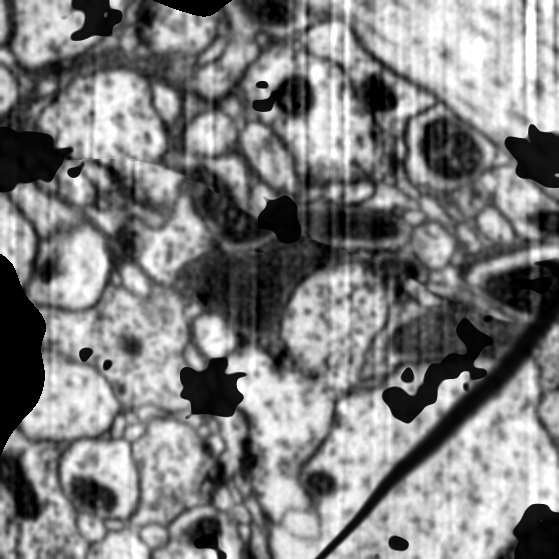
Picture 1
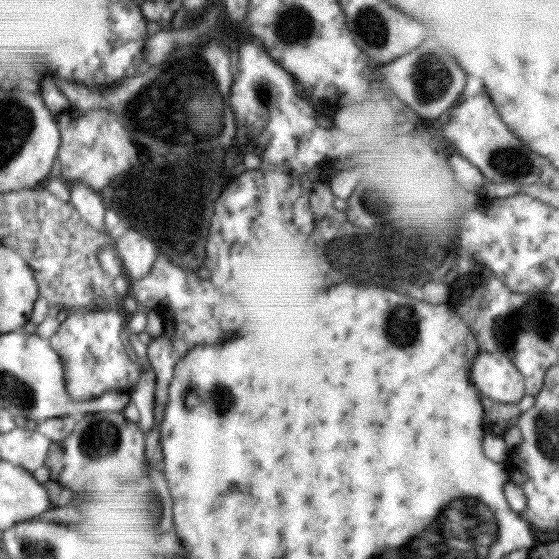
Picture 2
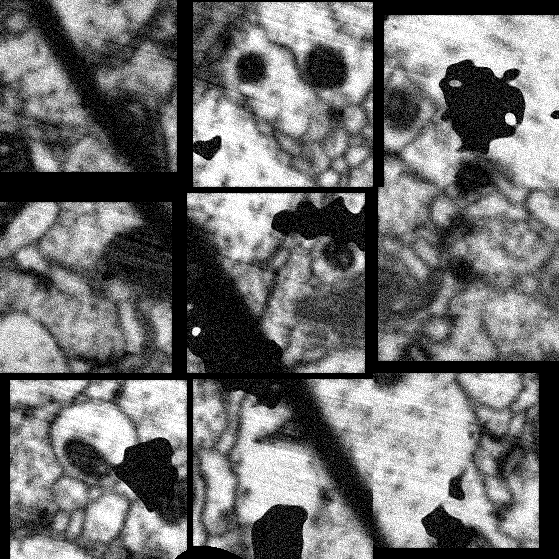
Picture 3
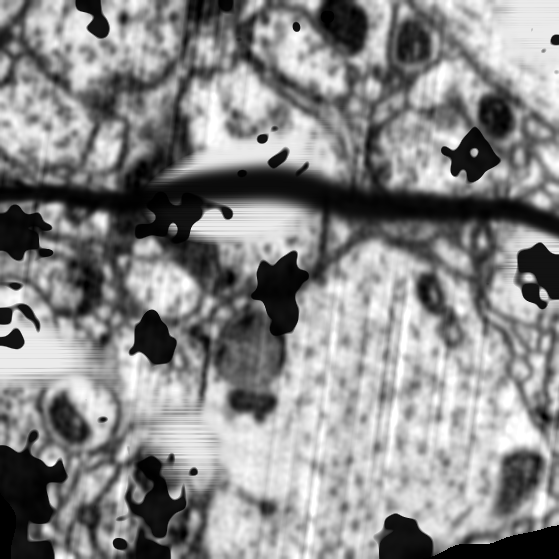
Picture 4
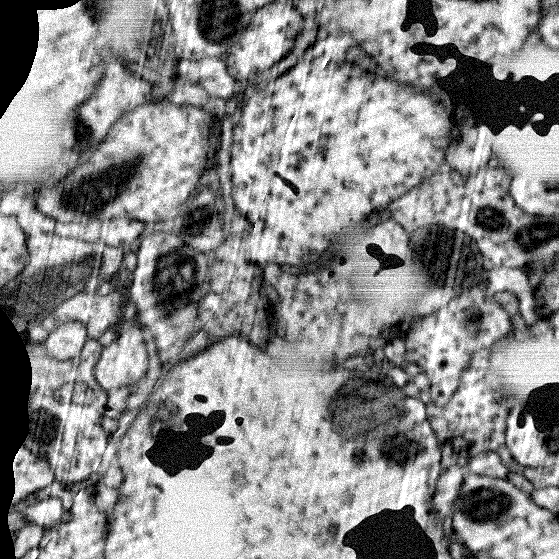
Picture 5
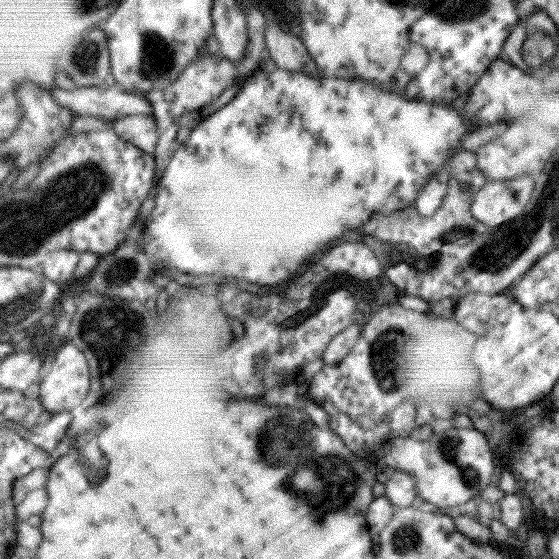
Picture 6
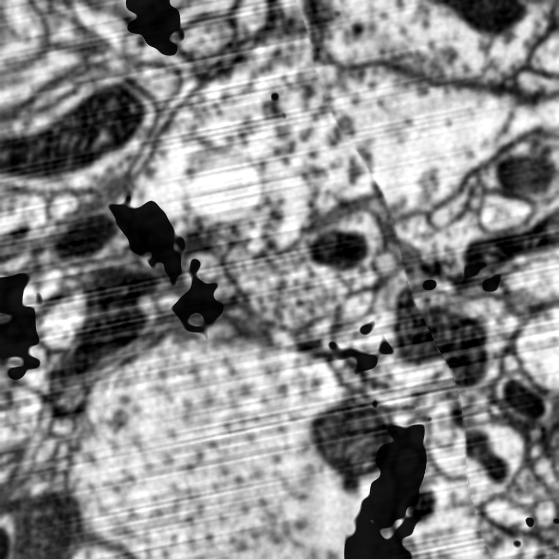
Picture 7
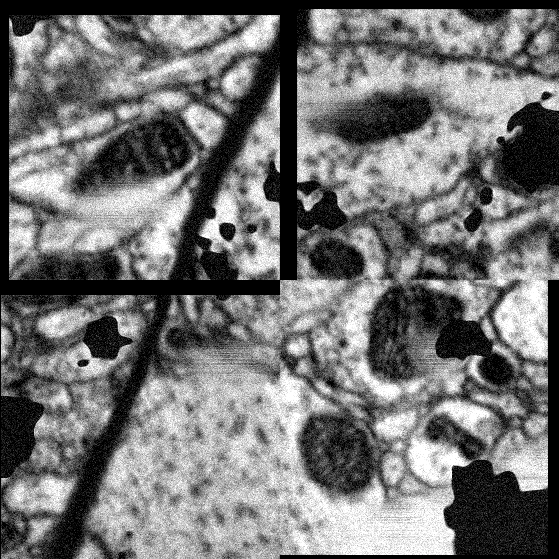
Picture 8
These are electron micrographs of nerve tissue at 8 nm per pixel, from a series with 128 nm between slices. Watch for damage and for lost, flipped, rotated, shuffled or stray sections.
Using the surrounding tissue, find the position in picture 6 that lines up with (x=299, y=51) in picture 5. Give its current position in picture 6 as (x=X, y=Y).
(x=243, y=95)

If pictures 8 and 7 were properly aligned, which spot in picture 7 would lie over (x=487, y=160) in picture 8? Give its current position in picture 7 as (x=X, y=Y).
(x=484, y=170)

